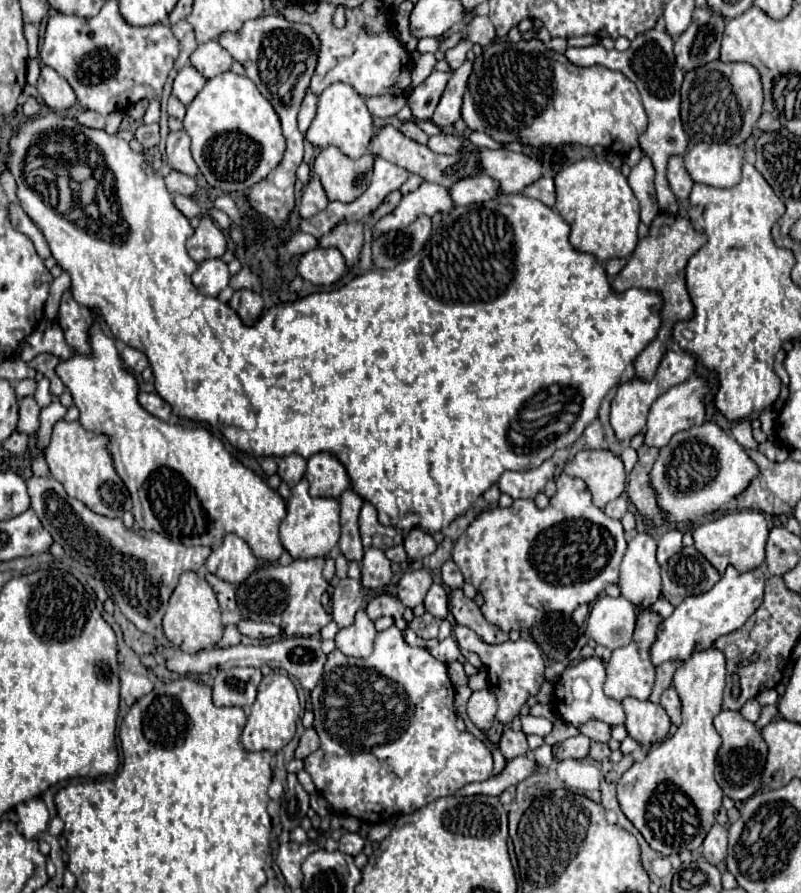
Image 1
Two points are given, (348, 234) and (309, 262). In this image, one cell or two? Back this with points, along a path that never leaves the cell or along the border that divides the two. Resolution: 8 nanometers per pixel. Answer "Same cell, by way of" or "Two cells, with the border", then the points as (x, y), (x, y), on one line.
Two cells, with the border (319, 246), (323, 248), (333, 247), (338, 249), (338, 251), (340, 251), (340, 253), (342, 253), (342, 255), (344, 256), (347, 268), (349, 270)

